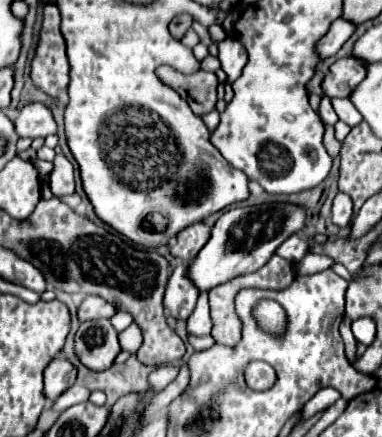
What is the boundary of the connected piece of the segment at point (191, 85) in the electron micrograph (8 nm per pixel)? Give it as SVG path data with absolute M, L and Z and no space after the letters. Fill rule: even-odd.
M160 67L158 73L164 83L172 85L188 101L196 115L204 115L214 109L218 87L218 77L214 73L196 71L192 75L182 75L178 71L172 71L170 67Z

